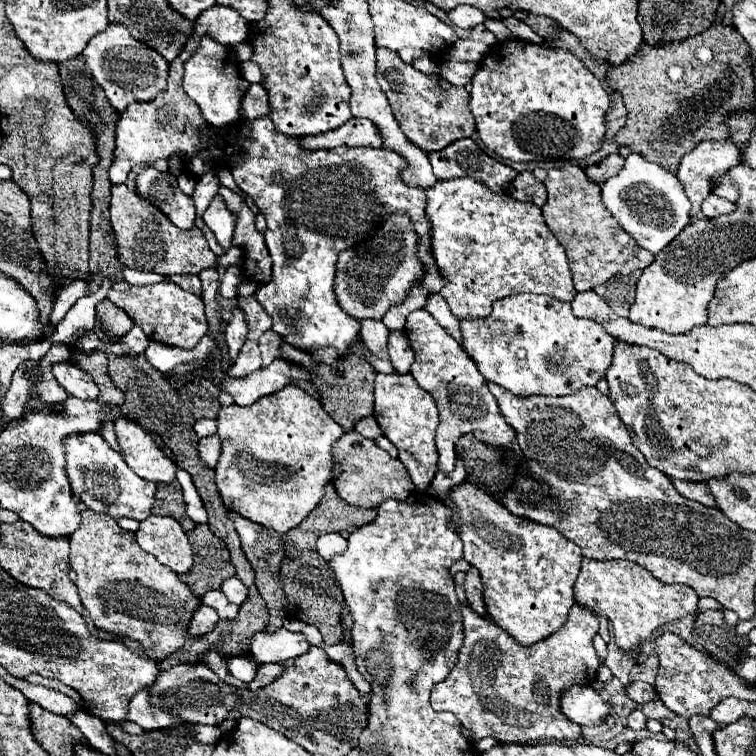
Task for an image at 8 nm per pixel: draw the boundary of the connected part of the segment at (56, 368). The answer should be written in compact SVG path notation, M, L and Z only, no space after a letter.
M55 363L53 365L53 375L55 379L59 381L59 385L71 395L71 397L77 397L77 399L83 399L87 401L95 399L99 394L97 385L91 381L91 377L81 371L79 367L71 365L71 363Z

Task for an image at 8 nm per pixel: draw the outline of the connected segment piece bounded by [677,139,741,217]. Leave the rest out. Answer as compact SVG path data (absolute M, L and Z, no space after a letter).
M701 141L679 163L677 177L691 201L691 215L701 217L701 203L711 193L711 179L739 163L739 147L731 141Z

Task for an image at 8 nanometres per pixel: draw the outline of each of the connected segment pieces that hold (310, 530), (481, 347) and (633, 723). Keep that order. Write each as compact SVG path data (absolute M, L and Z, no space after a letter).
M327 483L321 503L295 529L283 535L285 559L281 563L281 583L289 603L289 613L293 619L299 619L307 625L315 625L321 631L325 645L335 645L343 639L343 629L339 619L343 607L343 595L329 563L317 553L317 539L325 533L341 533L351 525L361 527L369 523L369 519L375 519L375 509L361 509L343 503L343 499L335 495L333 483Z
M517 293L493 303L487 319L461 319L463 349L475 361L486 381L497 383L513 395L571 395L587 385L597 385L611 365L615 337L609 337L603 327L591 319L573 315L569 303L561 303L549 295Z
M633 709L633 711L629 713L629 717L627 717L629 727L631 727L631 729L635 729L635 731L645 729L645 721L647 721L647 717L645 717L645 715L643 715L639 709Z

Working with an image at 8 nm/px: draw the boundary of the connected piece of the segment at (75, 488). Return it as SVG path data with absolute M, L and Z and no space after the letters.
M77 433L67 435L63 439L63 447L67 451L67 477L71 483L71 491L79 501L87 505L87 509L95 513L105 513L115 519L129 517L129 519L147 519L153 507L155 483L141 479L135 475L125 459L113 451L99 433Z

